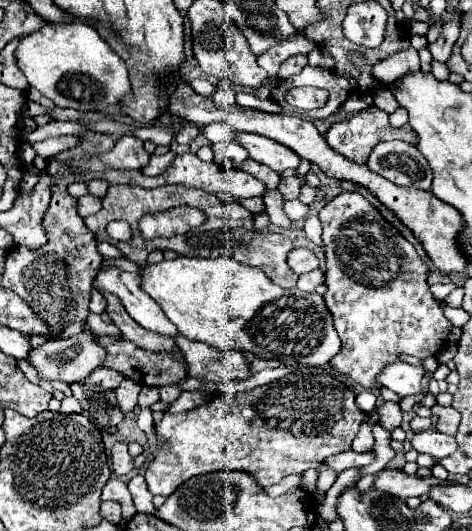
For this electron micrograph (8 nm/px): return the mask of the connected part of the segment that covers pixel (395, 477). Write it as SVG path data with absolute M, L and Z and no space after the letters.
M381 470L373 482L373 488L379 490L379 492L385 492L385 494L391 494L395 498L401 498L401 500L407 500L411 496L421 496L421 494L427 494L431 490L431 486L435 484L445 484L445 482L439 482L437 478L417 478L415 474L413 476L407 476L403 470Z

